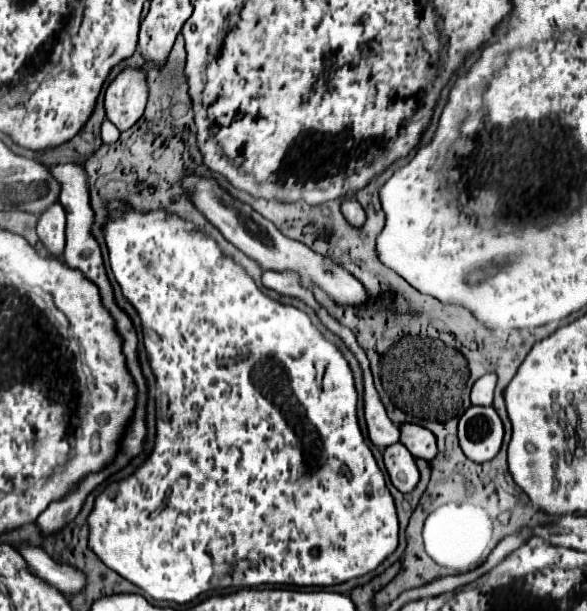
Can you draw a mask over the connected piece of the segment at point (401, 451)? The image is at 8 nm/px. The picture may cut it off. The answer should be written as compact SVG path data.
M395 443L385 449L385 467L389 471L391 483L401 493L415 491L421 475L415 465L415 457L409 453L409 449L403 447L403 443Z

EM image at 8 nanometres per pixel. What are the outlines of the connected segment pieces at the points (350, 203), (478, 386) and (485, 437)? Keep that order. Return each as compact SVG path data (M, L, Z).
M343 199L341 211L343 211L345 219L347 219L349 223L353 223L353 227L361 227L361 225L365 223L365 211L363 211L363 207L359 205L357 199Z
M495 373L483 375L471 389L471 403L473 405L493 405L495 385L497 385L497 375Z
M469 407L459 419L459 443L463 453L475 461L491 461L503 441L503 423L493 407Z

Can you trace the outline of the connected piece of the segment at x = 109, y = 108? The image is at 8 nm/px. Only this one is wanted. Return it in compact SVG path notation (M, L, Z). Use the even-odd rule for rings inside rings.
M127 67L107 87L105 93L107 119L119 131L125 131L141 119L141 115L145 113L147 99L149 99L149 85L145 71Z

